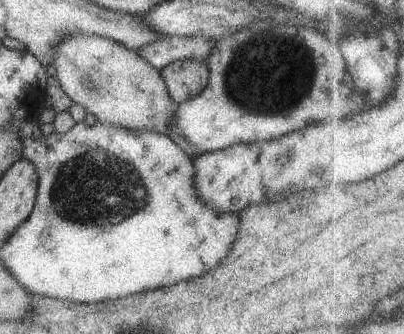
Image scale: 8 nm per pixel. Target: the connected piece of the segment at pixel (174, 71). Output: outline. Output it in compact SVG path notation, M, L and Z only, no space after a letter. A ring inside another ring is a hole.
M178 60L165 66L160 74L174 102L182 104L196 98L207 86L210 79L210 66L198 60Z

